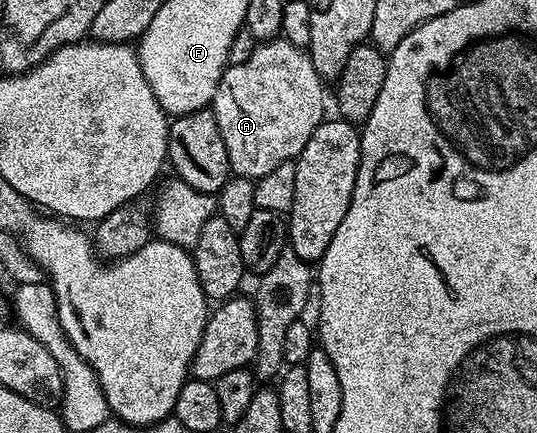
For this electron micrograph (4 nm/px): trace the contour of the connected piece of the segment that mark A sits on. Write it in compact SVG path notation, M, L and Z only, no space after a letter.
M284 39L260 42L257 49L251 51L251 59L229 65L219 79L211 108L227 147L230 170L236 176L256 179L267 175L267 171L275 171L279 163L296 159L303 147L307 147L307 139L311 139L313 132L326 120L325 85L326 82L315 71L315 63L311 63L308 52Z

